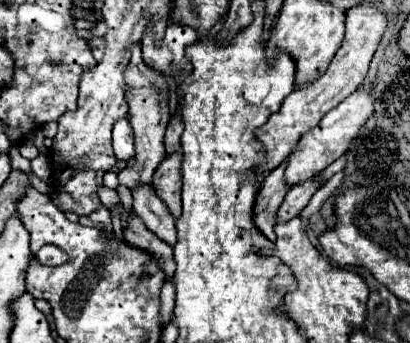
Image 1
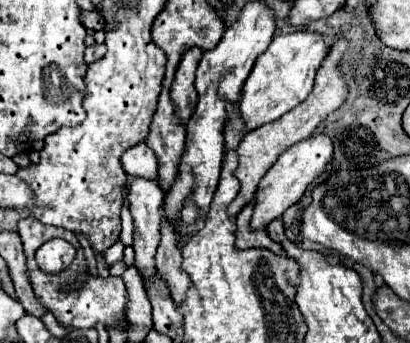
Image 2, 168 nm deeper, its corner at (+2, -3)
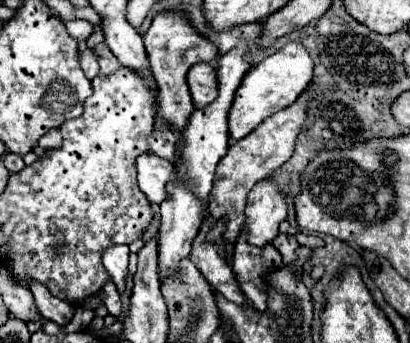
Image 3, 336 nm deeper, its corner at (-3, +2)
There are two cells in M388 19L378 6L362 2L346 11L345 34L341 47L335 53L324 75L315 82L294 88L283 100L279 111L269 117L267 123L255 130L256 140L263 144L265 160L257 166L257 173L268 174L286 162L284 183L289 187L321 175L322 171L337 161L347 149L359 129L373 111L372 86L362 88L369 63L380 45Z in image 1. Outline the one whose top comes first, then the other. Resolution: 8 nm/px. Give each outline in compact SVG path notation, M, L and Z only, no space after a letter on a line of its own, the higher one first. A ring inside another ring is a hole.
M362 2L359 6L346 11L343 42L331 60L328 70L315 82L305 84L301 88L294 88L292 93L283 100L279 111L271 115L265 125L255 130L254 136L263 144L265 150L264 163L257 166L257 173L268 174L281 163L286 162L287 156L291 154L301 136L317 126L324 115L332 111L361 86L366 78L371 58L386 31L387 24L388 19L384 12L379 10L378 6L370 3Z
M373 85L367 87L367 89L359 86L352 95L349 95L347 99L324 115L317 126L301 136L301 139L299 139L299 142L286 159L284 183L287 186L295 187L295 185L301 185L301 183L312 179L316 175L321 175L328 165L337 161L341 155L347 152L352 139L355 139L359 129L367 122L369 116L372 115L374 104L372 88Z

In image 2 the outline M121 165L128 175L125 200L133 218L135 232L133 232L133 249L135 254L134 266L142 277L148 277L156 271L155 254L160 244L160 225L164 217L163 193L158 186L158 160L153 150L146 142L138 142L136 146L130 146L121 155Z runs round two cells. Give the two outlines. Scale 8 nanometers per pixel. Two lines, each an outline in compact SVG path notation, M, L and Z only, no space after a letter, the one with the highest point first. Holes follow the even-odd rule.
M146 142L130 146L121 155L121 165L128 177L137 176L153 179L158 183L158 160Z
M131 176L126 187L125 200L133 218L133 249L135 254L134 266L142 277L148 277L156 271L155 254L160 244L160 225L164 217L164 200L166 193L159 188L153 179Z

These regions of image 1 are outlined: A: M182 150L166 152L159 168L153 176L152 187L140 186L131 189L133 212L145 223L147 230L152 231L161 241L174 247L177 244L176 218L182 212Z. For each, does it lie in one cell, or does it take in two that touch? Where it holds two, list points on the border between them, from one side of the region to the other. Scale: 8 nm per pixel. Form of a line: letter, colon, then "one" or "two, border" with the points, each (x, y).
A: two, border (153, 187), (154, 194), (175, 218)

